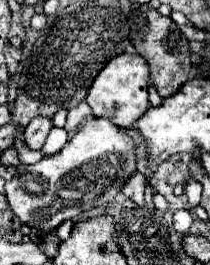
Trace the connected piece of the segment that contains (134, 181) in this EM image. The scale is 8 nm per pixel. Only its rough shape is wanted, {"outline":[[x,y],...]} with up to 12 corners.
{"outline":[[137,171],[125,181],[121,193],[143,205],[145,175]]}

